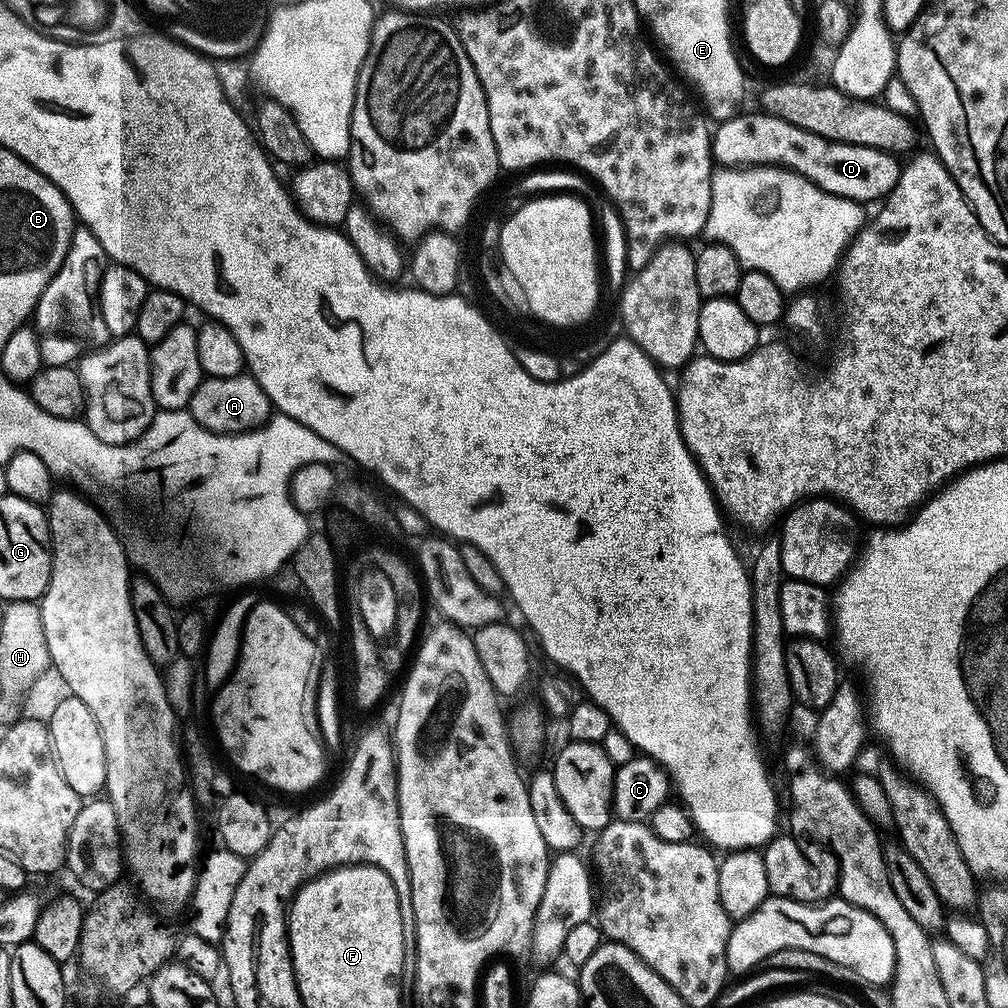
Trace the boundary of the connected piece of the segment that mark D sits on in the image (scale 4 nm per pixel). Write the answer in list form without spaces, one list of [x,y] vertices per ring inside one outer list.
[[[755,110],[756,112],[748,112],[743,114],[737,114],[730,117],[728,120],[724,120],[715,125],[712,132],[712,158],[717,165],[726,168],[754,168],[757,166],[779,166],[787,168],[789,172],[797,172],[802,178],[806,178],[814,186],[818,186],[824,192],[829,192],[835,196],[841,196],[847,200],[854,200],[857,204],[864,206],[867,205],[867,200],[876,200],[875,202],[883,201],[894,190],[894,186],[898,182],[900,177],[900,169],[902,167],[901,161],[893,153],[883,152],[877,148],[871,148],[870,146],[858,146],[857,144],[834,144],[829,142],[826,138],[822,138],[818,134],[810,134],[810,130],[802,130],[798,126],[790,126],[790,122],[782,122],[782,118],[774,118],[770,113],[763,110]]]

